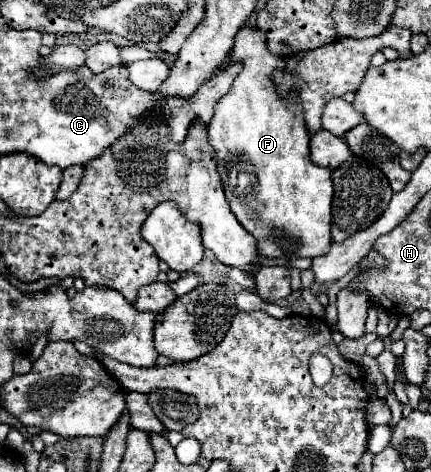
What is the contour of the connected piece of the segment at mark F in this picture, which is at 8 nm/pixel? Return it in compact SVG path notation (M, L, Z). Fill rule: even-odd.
M247 25L237 33L229 57L229 61L243 63L243 71L237 75L227 95L217 103L217 113L209 123L209 143L217 151L219 173L231 211L257 239L257 251L263 257L313 257L313 251L329 251L332 245L331 171L317 167L309 159L309 131L303 121L299 99L295 95L281 97L273 89L271 73L275 69L285 69L283 57L271 55L265 45L265 35Z

